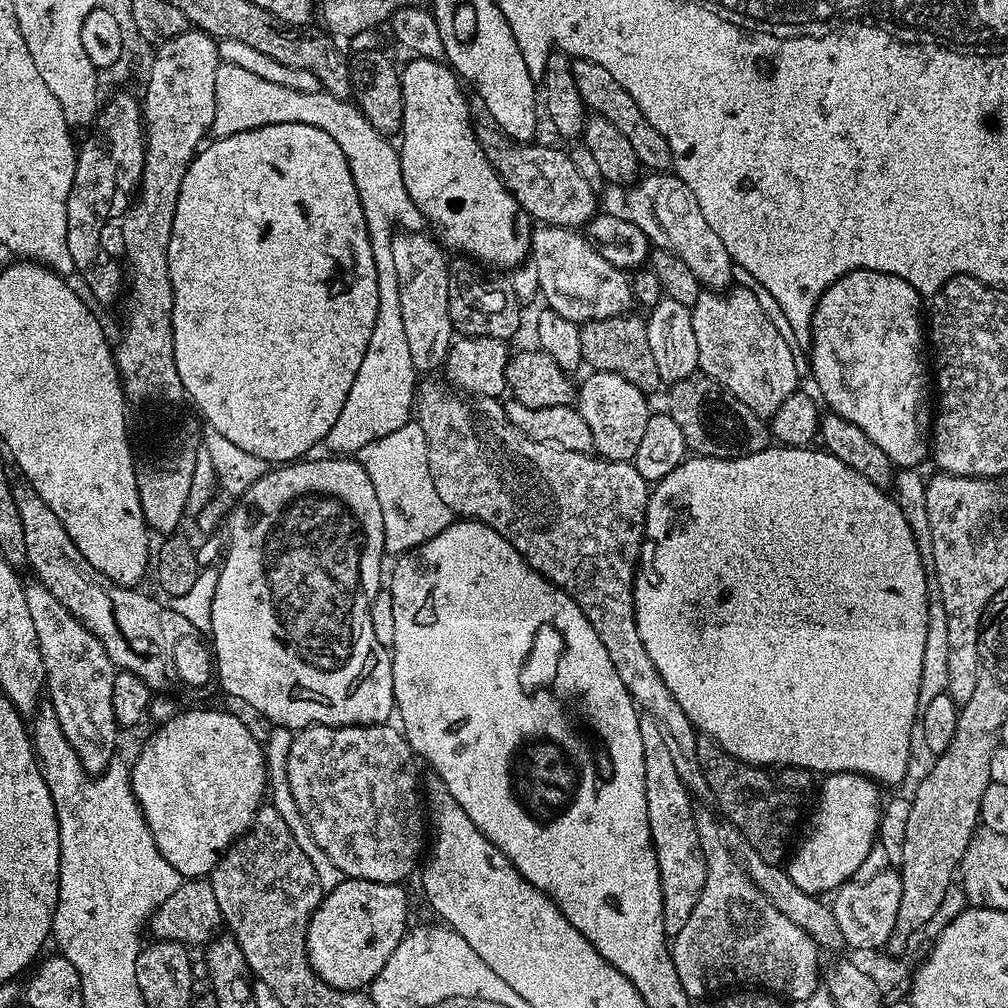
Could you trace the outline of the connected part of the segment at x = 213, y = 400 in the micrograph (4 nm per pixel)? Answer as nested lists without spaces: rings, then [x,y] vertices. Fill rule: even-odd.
[[[271,124],[254,130],[246,130],[238,134],[222,136],[211,141],[207,146],[201,147],[192,157],[192,165],[186,170],[182,178],[182,188],[178,190],[178,202],[174,210],[174,222],[170,230],[170,247],[168,248],[168,277],[172,283],[172,345],[174,346],[174,366],[178,370],[178,378],[184,387],[185,397],[196,403],[198,411],[204,415],[204,424],[214,426],[222,437],[229,442],[234,442],[241,450],[254,454],[257,458],[265,460],[268,466],[291,464],[301,458],[307,457],[308,452],[315,444],[323,445],[330,434],[330,426],[338,418],[340,404],[344,404],[344,392],[348,392],[348,384],[352,384],[352,372],[356,372],[356,364],[360,364],[360,356],[364,356],[364,344],[368,343],[368,332],[374,330],[374,322],[378,318],[378,270],[374,262],[374,250],[370,246],[368,227],[364,211],[358,198],[358,190],[354,186],[354,178],[350,174],[350,166],[346,162],[346,154],[330,134],[318,130],[318,126],[306,126],[305,124]]]

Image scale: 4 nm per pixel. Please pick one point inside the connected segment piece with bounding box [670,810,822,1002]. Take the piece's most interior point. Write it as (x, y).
(732, 940)

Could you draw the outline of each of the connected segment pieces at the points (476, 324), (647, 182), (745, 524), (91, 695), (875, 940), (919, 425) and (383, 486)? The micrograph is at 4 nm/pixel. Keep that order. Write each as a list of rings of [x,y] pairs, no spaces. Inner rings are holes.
[[[455,257],[450,263],[448,267],[448,278],[449,278],[449,288],[448,288],[448,302],[449,302],[449,312],[451,318],[451,324],[453,326],[453,331],[458,333],[461,337],[470,337],[470,336],[486,336],[486,337],[494,337],[496,339],[500,339],[503,341],[509,341],[510,337],[512,337],[516,331],[520,328],[520,308],[522,308],[521,301],[517,300],[516,295],[513,292],[512,283],[507,277],[500,277],[503,275],[500,274],[488,274],[492,276],[486,276],[482,273],[483,269],[472,259],[467,257]]]
[[[644,174],[629,188],[632,189],[628,192],[627,219],[631,220],[634,226],[638,226],[642,234],[646,234],[657,249],[672,252],[682,258],[682,262],[686,262],[686,266],[694,270],[694,278],[700,282],[701,287],[709,291],[722,292],[733,283],[733,262],[730,254],[726,246],[722,246],[722,238],[718,238],[714,230],[710,230],[710,222],[706,222],[706,217],[702,214],[702,206],[698,206],[698,198],[694,198],[694,190],[690,190],[686,182],[682,182],[674,174]]]
[[[770,446],[770,447],[768,447],[768,448],[767,448],[767,449],[766,449],[766,450],[762,450],[762,451],[761,451],[761,452],[759,452],[759,453],[758,453],[758,454],[750,454],[750,455],[749,455],[749,456],[739,456],[739,457],[738,457],[738,458],[734,458],[734,459],[733,459],[733,460],[723,460],[723,459],[722,459],[722,458],[714,458],[714,457],[713,457],[713,456],[697,456],[697,455],[695,455],[695,454],[692,454],[692,455],[689,455],[689,456],[688,456],[688,457],[687,457],[687,458],[685,458],[685,459],[684,459],[684,460],[683,460],[683,462],[682,462],[682,463],[681,463],[681,464],[680,464],[680,465],[678,465],[678,467],[676,467],[676,468],[675,468],[675,469],[674,469],[674,470],[670,470],[670,474],[666,474],[666,478],[662,478],[662,479],[661,479],[661,480],[658,480],[658,481],[655,481],[655,484],[654,484],[654,487],[653,487],[653,488],[652,488],[652,489],[651,489],[651,491],[649,491],[649,494],[648,494],[648,505],[647,505],[647,506],[646,506],[646,518],[645,518],[645,519],[644,519],[644,542],[643,542],[643,544],[641,544],[641,545],[640,545],[640,558],[639,558],[639,561],[638,561],[638,563],[637,563],[637,566],[636,566],[636,583],[635,583],[635,584],[633,584],[633,585],[632,585],[632,593],[633,593],[633,594],[634,594],[634,610],[635,610],[635,611],[636,611],[636,625],[637,625],[637,626],[638,626],[638,638],[642,638],[642,646],[646,646],[646,654],[650,654],[650,662],[654,662],[654,666],[655,666],[655,669],[656,669],[656,670],[658,670],[658,674],[661,674],[661,676],[662,676],[662,680],[663,680],[663,682],[665,682],[665,683],[666,683],[666,686],[667,686],[667,689],[668,689],[668,690],[670,690],[670,694],[674,694],[674,698],[675,698],[675,699],[676,699],[676,701],[677,701],[677,702],[678,702],[678,706],[682,706],[682,710],[686,710],[686,718],[690,718],[690,722],[691,722],[691,723],[692,723],[692,724],[693,724],[693,725],[694,725],[694,727],[695,727],[695,728],[696,728],[696,731],[697,731],[697,733],[700,733],[700,734],[703,734],[703,735],[706,735],[706,736],[713,736],[713,737],[715,737],[715,739],[716,739],[716,740],[717,740],[717,742],[719,742],[719,744],[720,744],[720,745],[721,745],[721,746],[722,746],[722,747],[724,747],[724,748],[725,748],[725,749],[726,749],[726,750],[727,750],[727,752],[729,752],[729,753],[730,753],[730,754],[731,754],[731,756],[736,756],[736,757],[737,757],[737,758],[738,758],[738,759],[740,759],[740,760],[745,760],[745,762],[746,762],[746,763],[748,763],[748,764],[758,764],[758,765],[761,765],[761,766],[787,766],[787,767],[789,767],[789,768],[807,768],[807,769],[808,769],[808,771],[809,771],[809,772],[811,772],[811,773],[813,773],[813,774],[831,774],[831,773],[833,773],[833,772],[858,772],[858,773],[860,773],[860,775],[862,775],[862,776],[869,776],[869,777],[870,777],[870,778],[871,778],[871,780],[875,780],[875,781],[876,781],[876,783],[877,783],[877,785],[880,785],[880,786],[885,786],[885,785],[884,785],[884,784],[900,784],[900,783],[902,783],[902,782],[903,782],[903,780],[904,780],[904,775],[906,775],[906,774],[907,774],[907,772],[908,772],[908,759],[910,759],[910,758],[911,758],[911,756],[912,756],[912,736],[913,736],[913,740],[914,740],[914,729],[915,729],[915,728],[916,728],[916,727],[917,727],[917,724],[918,724],[918,713],[919,713],[919,712],[920,712],[920,711],[921,711],[921,709],[920,709],[920,707],[919,707],[919,706],[918,706],[918,690],[919,690],[919,689],[920,689],[920,683],[921,683],[921,682],[922,682],[922,654],[923,654],[923,653],[924,653],[924,651],[925,651],[925,650],[926,650],[926,632],[927,632],[927,630],[926,630],[926,622],[927,622],[927,621],[928,621],[928,582],[929,582],[929,579],[930,579],[930,576],[929,576],[929,573],[928,573],[928,574],[926,574],[926,573],[924,573],[924,566],[925,566],[925,570],[926,570],[926,560],[925,560],[925,557],[923,557],[923,556],[921,556],[921,555],[920,555],[920,551],[919,551],[919,550],[918,550],[918,546],[917,546],[917,545],[916,545],[916,543],[915,543],[915,542],[914,542],[914,534],[913,534],[913,533],[912,533],[912,531],[911,531],[911,530],[910,530],[910,526],[909,526],[909,525],[908,525],[908,523],[907,523],[907,522],[906,522],[906,518],[905,518],[905,517],[904,517],[904,515],[903,515],[903,514],[902,514],[902,510],[901,510],[901,509],[900,509],[900,506],[899,506],[899,504],[897,504],[897,503],[896,503],[896,501],[895,501],[895,499],[893,499],[893,497],[892,497],[892,496],[891,496],[891,495],[889,495],[889,493],[888,493],[888,496],[887,496],[887,494],[886,494],[886,493],[887,493],[887,491],[885,491],[885,489],[884,489],[884,488],[879,488],[879,487],[878,487],[878,486],[874,486],[874,485],[873,485],[873,484],[872,484],[872,483],[871,483],[871,482],[870,482],[870,481],[869,481],[869,480],[867,480],[867,479],[866,479],[866,478],[862,478],[862,474],[858,474],[858,473],[857,473],[857,472],[856,472],[856,471],[854,471],[854,469],[852,469],[852,468],[851,468],[851,467],[850,467],[850,466],[846,466],[846,465],[845,465],[845,464],[843,464],[843,463],[842,463],[842,462],[838,462],[838,458],[834,458],[834,457],[833,457],[833,456],[832,456],[832,455],[830,455],[830,454],[829,454],[829,452],[825,452],[825,451],[823,451],[823,450],[817,450],[817,452],[815,452],[815,450],[814,450],[814,449],[815,449],[815,447],[812,447],[812,446],[807,446],[807,447],[802,447],[802,448],[801,448],[801,449],[800,449],[800,451],[798,451],[798,452],[795,452],[795,451],[794,451],[794,452],[790,452],[790,451],[788,451],[788,450],[787,450],[787,448],[786,448],[786,447],[784,447],[784,446]],[[864,756],[872,756],[872,764],[864,764]]]
[[[25,583],[24,593],[40,643],[46,696],[58,714],[58,722],[62,722],[62,734],[66,734],[66,742],[70,742],[87,772],[102,773],[117,755],[118,725],[112,705],[114,678],[118,669],[107,656],[102,642],[44,584]]]
[[[892,868],[874,875],[868,880],[852,880],[836,890],[830,907],[845,945],[850,949],[881,949],[888,941],[896,924],[902,893],[899,873]]]
[[[859,268],[859,269],[858,269],[858,270],[854,270],[854,271],[853,271],[853,272],[848,272],[848,273],[847,273],[847,274],[845,274],[845,275],[844,275],[844,276],[843,276],[843,277],[842,277],[842,278],[838,278],[838,282],[837,282],[837,283],[836,283],[836,285],[835,285],[835,287],[830,287],[830,288],[827,288],[827,289],[826,289],[826,291],[825,291],[825,292],[824,292],[824,293],[823,293],[823,294],[822,294],[822,298],[818,298],[818,306],[817,306],[817,307],[816,307],[816,309],[815,309],[815,310],[814,310],[814,318],[813,318],[813,319],[812,319],[812,326],[811,326],[811,329],[812,329],[812,347],[811,347],[811,349],[810,349],[810,376],[811,376],[811,378],[812,378],[812,377],[813,377],[813,378],[814,378],[814,379],[816,379],[816,388],[817,388],[817,390],[818,390],[818,391],[820,391],[820,394],[819,394],[819,393],[818,393],[818,396],[819,396],[819,399],[820,399],[820,400],[821,400],[821,401],[823,401],[823,400],[822,400],[822,399],[824,399],[824,400],[825,400],[825,402],[826,402],[826,403],[828,403],[828,404],[829,404],[829,405],[828,405],[828,406],[827,406],[827,407],[828,407],[828,408],[829,408],[829,409],[831,409],[831,411],[834,411],[834,412],[837,412],[837,414],[839,414],[839,415],[840,415],[840,416],[841,416],[841,417],[842,417],[842,418],[846,418],[846,419],[847,419],[847,420],[849,420],[849,421],[850,421],[850,422],[854,422],[854,426],[858,426],[858,430],[862,430],[862,434],[866,434],[866,438],[870,438],[870,442],[874,442],[874,446],[882,446],[882,450],[883,450],[883,451],[884,451],[884,453],[885,453],[885,454],[887,454],[887,456],[888,456],[888,459],[889,459],[889,461],[891,461],[891,463],[892,463],[892,464],[893,464],[893,465],[895,465],[895,467],[896,467],[896,468],[897,468],[897,469],[901,469],[901,468],[910,468],[910,469],[915,469],[915,468],[916,468],[916,467],[917,467],[917,466],[920,466],[920,465],[916,465],[916,464],[920,464],[920,463],[922,463],[922,462],[923,462],[923,460],[924,460],[924,456],[925,456],[925,460],[926,460],[926,457],[927,457],[927,456],[928,456],[928,455],[929,455],[929,452],[930,452],[930,428],[929,428],[929,425],[928,425],[928,423],[929,423],[929,420],[930,420],[930,380],[929,380],[929,377],[928,377],[928,380],[927,380],[927,378],[926,378],[926,377],[924,377],[924,356],[923,356],[923,354],[922,354],[922,353],[920,353],[920,347],[922,347],[922,346],[923,346],[923,344],[924,344],[924,347],[925,347],[925,344],[926,344],[926,324],[925,324],[925,321],[924,321],[924,320],[923,320],[923,319],[922,319],[922,312],[921,312],[921,316],[920,316],[920,303],[922,303],[922,297],[921,297],[921,295],[920,295],[920,293],[919,293],[919,292],[916,292],[916,291],[915,291],[915,290],[914,290],[914,286],[910,286],[910,282],[906,282],[906,281],[905,281],[905,280],[903,280],[903,279],[902,279],[902,278],[898,278],[898,277],[897,277],[897,276],[891,276],[891,275],[890,275],[890,274],[886,274],[886,273],[885,273],[885,272],[879,272],[879,271],[878,271],[878,270],[866,270],[866,269],[865,269],[865,268]],[[835,287],[836,287],[836,288],[837,288],[837,289],[840,289],[840,290],[842,290],[842,289],[843,289],[843,288],[845,288],[845,290],[846,290],[846,291],[848,291],[848,292],[853,292],[853,296],[836,296],[836,291],[837,291],[837,289],[836,289],[836,288],[835,288]]]
[[[409,422],[402,426],[402,430],[394,430],[394,434],[386,434],[386,438],[370,442],[370,446],[362,446],[358,459],[370,476],[370,482],[374,482],[374,494],[378,494],[378,506],[382,506],[384,551],[403,548],[409,552],[412,548],[419,548],[453,523],[453,512],[446,506],[446,502],[442,502],[442,498],[438,498],[438,490],[434,490],[434,478],[430,478],[430,466],[426,458],[426,434],[422,434],[420,424]]]

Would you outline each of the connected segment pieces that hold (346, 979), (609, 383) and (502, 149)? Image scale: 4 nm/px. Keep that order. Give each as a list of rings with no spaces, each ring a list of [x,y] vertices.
[[[341,879],[338,886],[327,889],[324,899],[314,910],[310,918],[310,926],[306,934],[305,950],[313,970],[331,988],[343,992],[364,990],[372,983],[372,979],[386,966],[386,958],[394,954],[394,946],[403,938],[410,927],[408,921],[408,896],[399,883]]]
[[[591,371],[577,389],[576,407],[590,428],[593,449],[603,458],[612,461],[631,461],[642,440],[646,422],[652,415],[647,395],[627,382],[620,374],[610,371]]]
[[[485,122],[485,124],[475,123],[475,140],[482,146],[482,152],[486,154],[487,161],[495,169],[497,176],[503,181],[515,200],[520,204],[520,209],[527,212],[533,221],[539,222],[544,226],[555,226],[558,228],[579,229],[587,225],[593,216],[597,215],[596,200],[598,193],[590,190],[590,182],[578,174],[578,166],[574,166],[571,155],[560,148],[544,148],[540,152],[540,173],[537,174],[536,180],[528,180],[528,148],[529,145],[524,142],[517,142],[509,139],[496,125]]]

